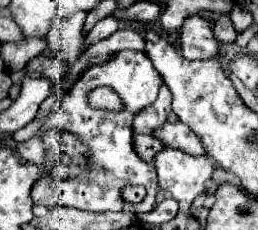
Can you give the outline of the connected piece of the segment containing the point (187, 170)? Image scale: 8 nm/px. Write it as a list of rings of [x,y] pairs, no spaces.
[[[164,148],[154,156],[158,184],[182,206],[190,206],[206,192],[206,182],[214,174],[214,164],[206,156],[190,156],[176,148]]]

